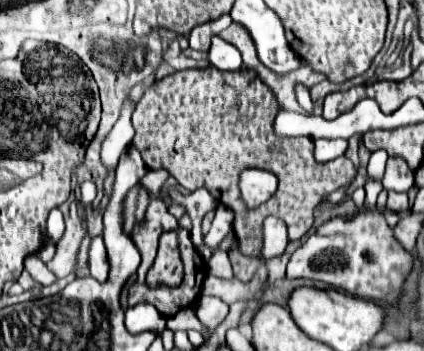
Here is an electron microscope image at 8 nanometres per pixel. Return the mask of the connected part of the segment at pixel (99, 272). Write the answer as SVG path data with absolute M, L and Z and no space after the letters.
M101 234L93 236L89 244L89 270L91 270L91 276L97 280L107 278L109 266L107 266L107 254L105 254L105 244Z

